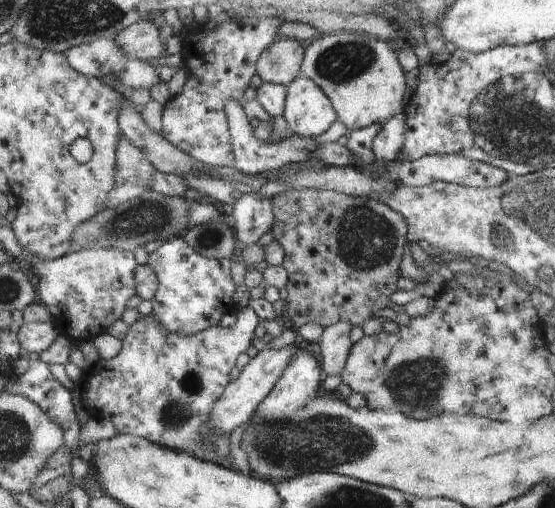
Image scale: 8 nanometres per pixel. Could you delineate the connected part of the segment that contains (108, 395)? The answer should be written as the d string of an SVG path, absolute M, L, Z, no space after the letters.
M248 305L238 311L236 325L232 327L218 325L194 335L178 335L169 333L162 323L156 321L154 315L143 316L140 321L129 326L122 351L116 357L109 360L99 358L94 365L84 370L83 385L88 410L96 418L111 421L120 434L140 436L158 445L189 453L202 461L241 473L240 469L228 463L229 437L212 441L206 423L214 411L214 405L224 395L226 385L230 385L230 371L236 367L238 355L248 351L244 347L252 346L258 321L259 315Z

